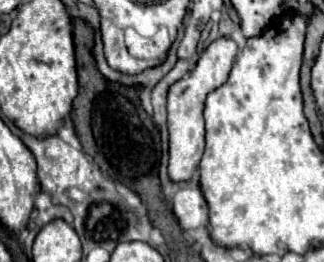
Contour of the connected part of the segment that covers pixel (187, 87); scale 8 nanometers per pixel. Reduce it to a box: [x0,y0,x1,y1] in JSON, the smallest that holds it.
[168,36,238,180]

